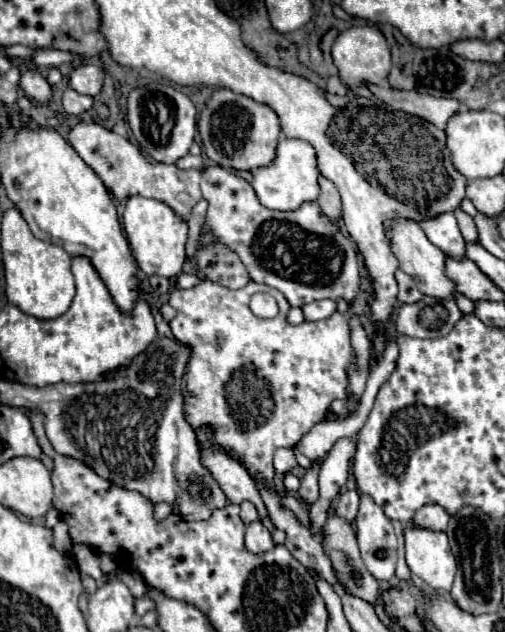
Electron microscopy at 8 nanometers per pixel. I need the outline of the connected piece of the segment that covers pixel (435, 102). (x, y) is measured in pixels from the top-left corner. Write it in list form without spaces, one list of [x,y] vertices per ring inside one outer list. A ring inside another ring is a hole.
[[[366,84],[372,94],[388,104],[394,110],[418,116],[436,128],[444,128],[448,118],[456,114],[458,102],[452,98],[436,98],[436,96],[422,96],[420,92],[406,92],[406,90],[394,90],[394,88],[378,88],[374,84]]]

